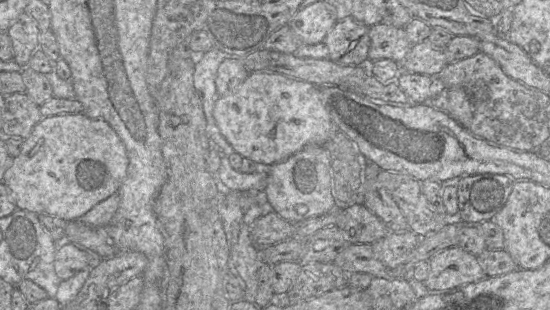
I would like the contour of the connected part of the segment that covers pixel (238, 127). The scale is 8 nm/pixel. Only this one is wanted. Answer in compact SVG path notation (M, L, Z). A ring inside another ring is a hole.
M269 71L250 72L232 93L219 96L213 116L235 152L266 165L267 169L307 145L325 145L337 129L322 102L318 86Z

